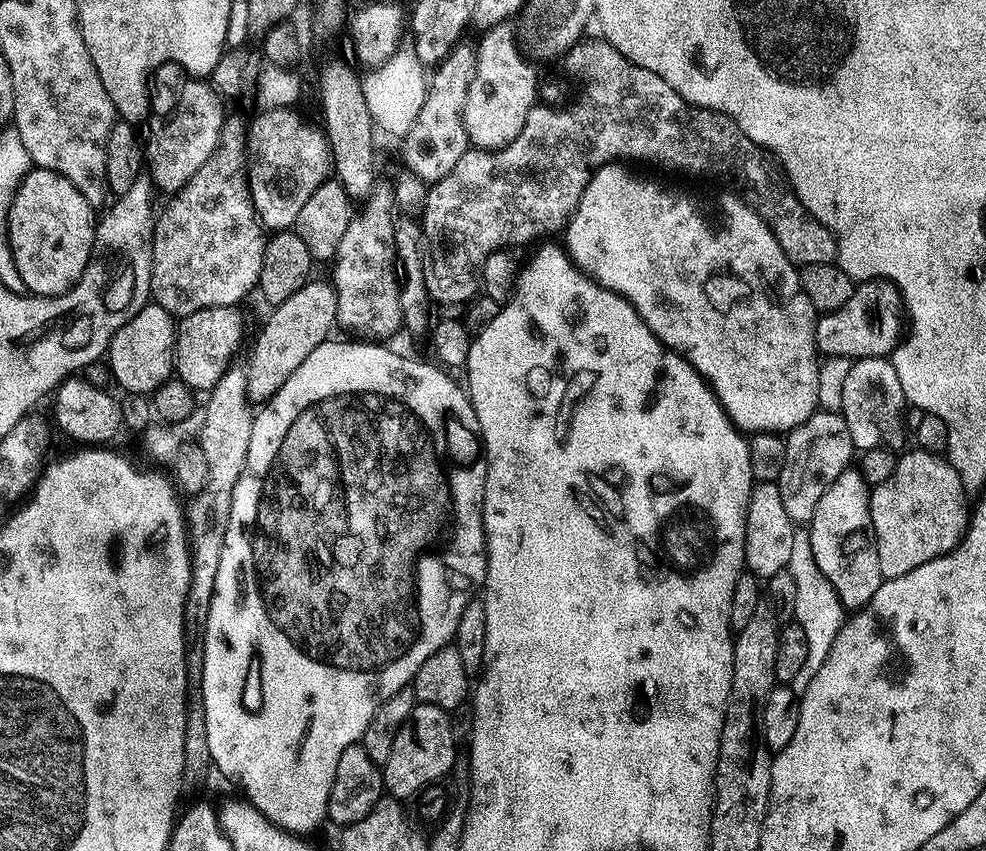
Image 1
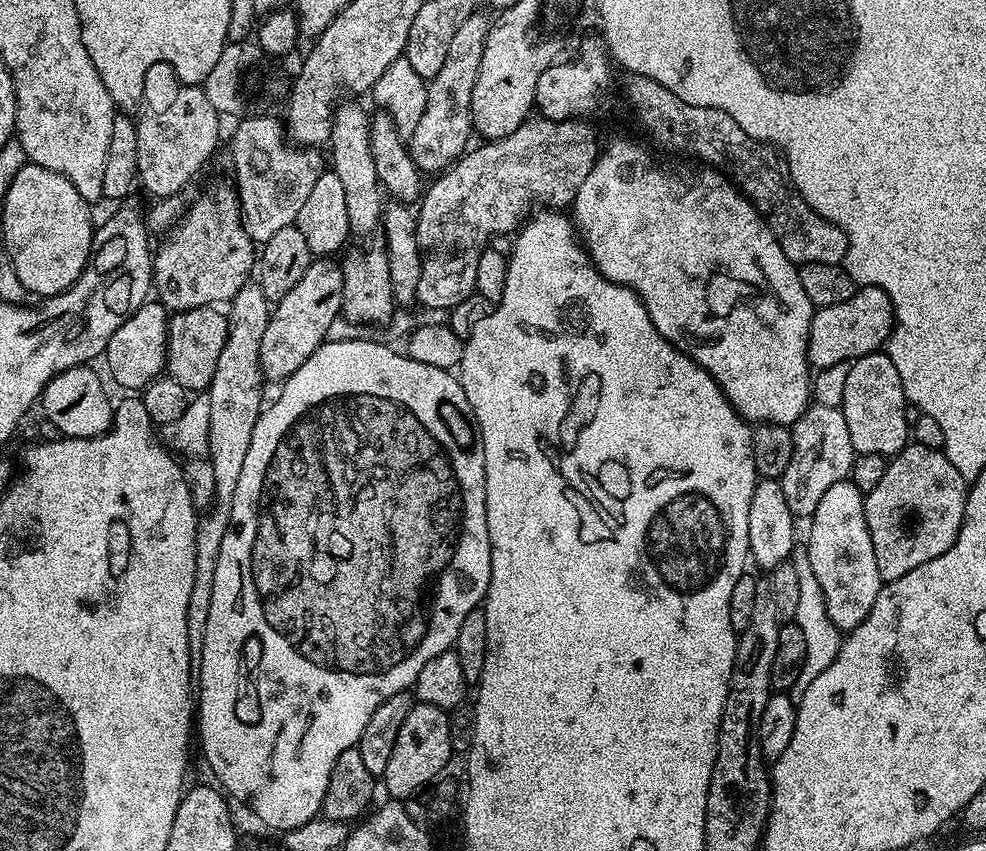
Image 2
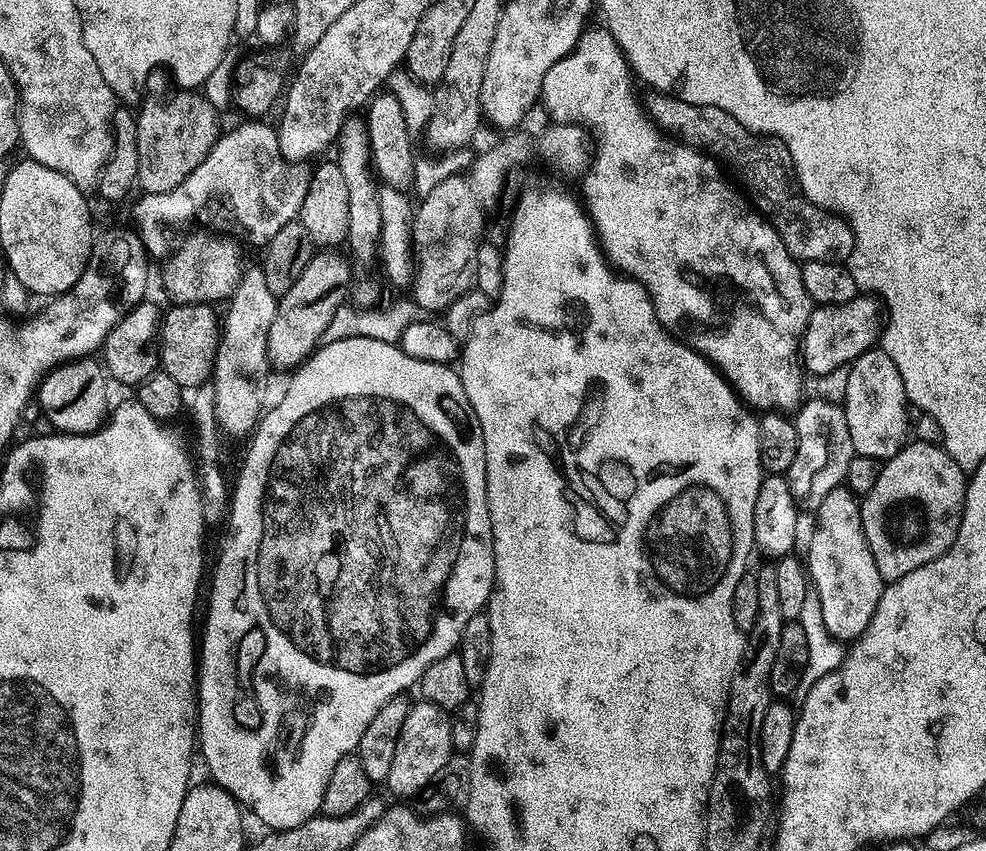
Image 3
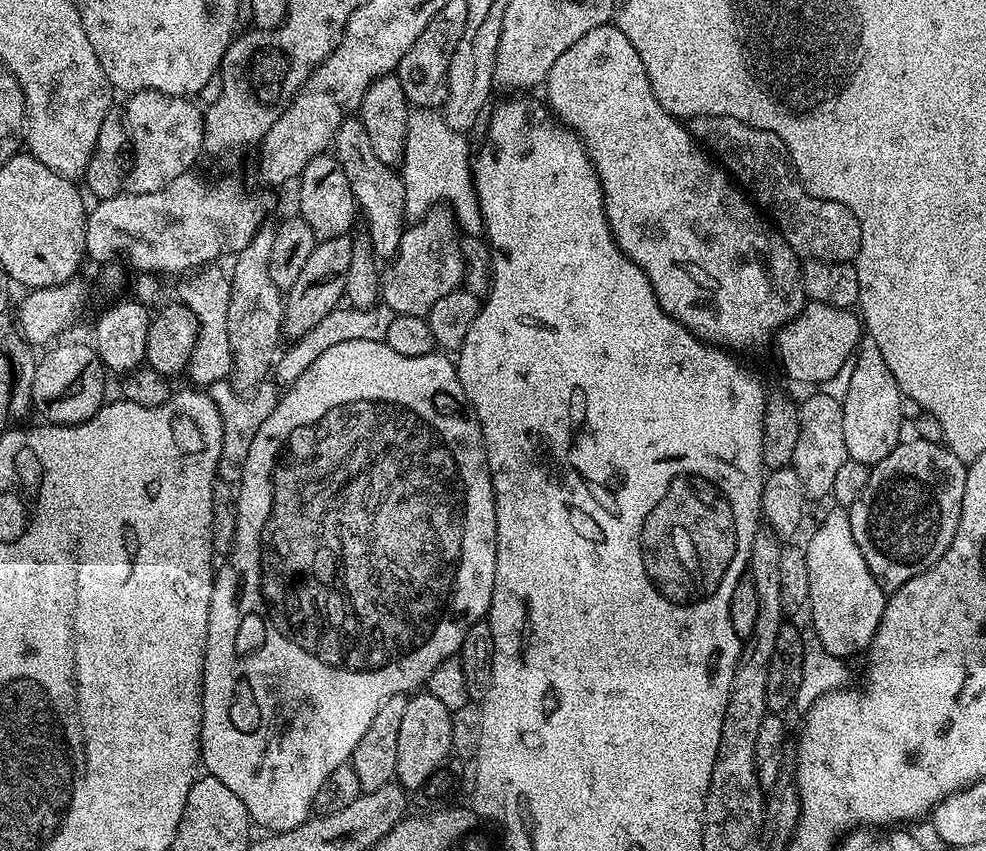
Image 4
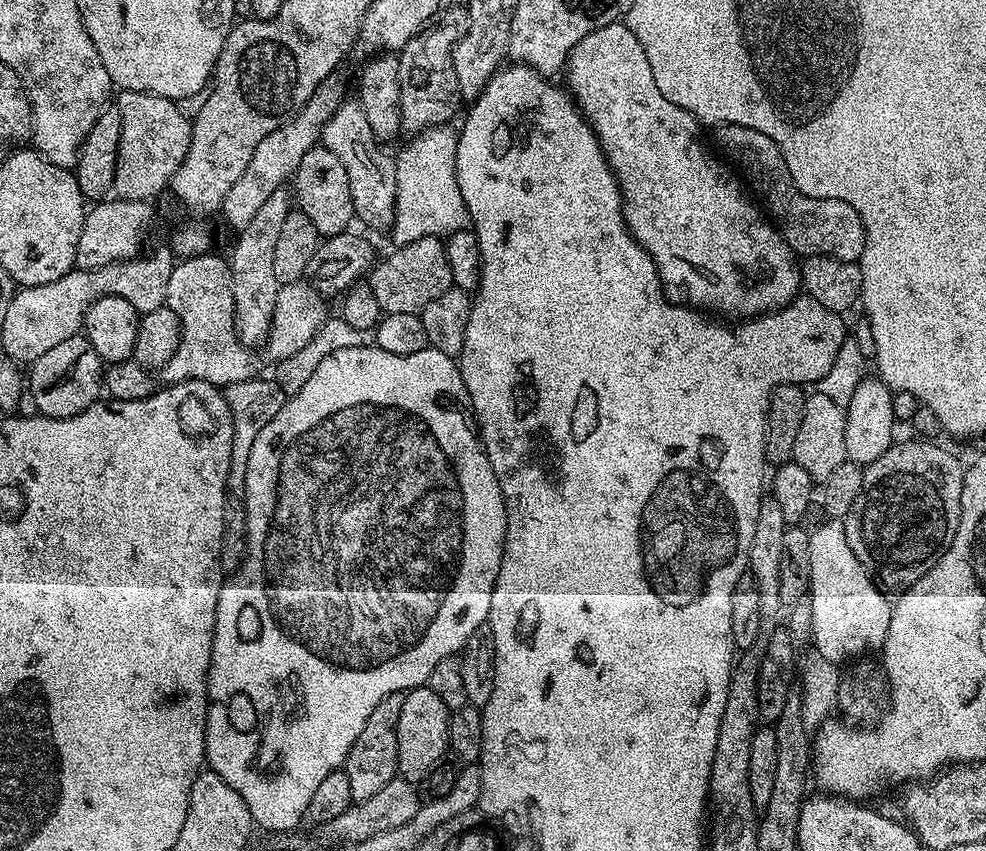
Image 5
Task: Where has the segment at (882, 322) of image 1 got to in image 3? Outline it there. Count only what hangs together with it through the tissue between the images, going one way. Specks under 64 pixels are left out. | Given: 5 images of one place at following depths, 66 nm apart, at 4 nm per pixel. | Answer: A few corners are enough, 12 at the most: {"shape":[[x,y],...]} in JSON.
{"shape":[[877,301],[813,307],[802,337],[812,374],[848,366],[877,343]]}

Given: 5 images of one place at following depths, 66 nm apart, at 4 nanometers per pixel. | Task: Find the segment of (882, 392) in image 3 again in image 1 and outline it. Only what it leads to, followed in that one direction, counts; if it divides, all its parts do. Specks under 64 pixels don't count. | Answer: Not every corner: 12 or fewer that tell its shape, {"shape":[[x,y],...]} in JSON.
{"shape":[[889,357],[853,361],[840,413],[855,449],[893,445],[904,391]]}

